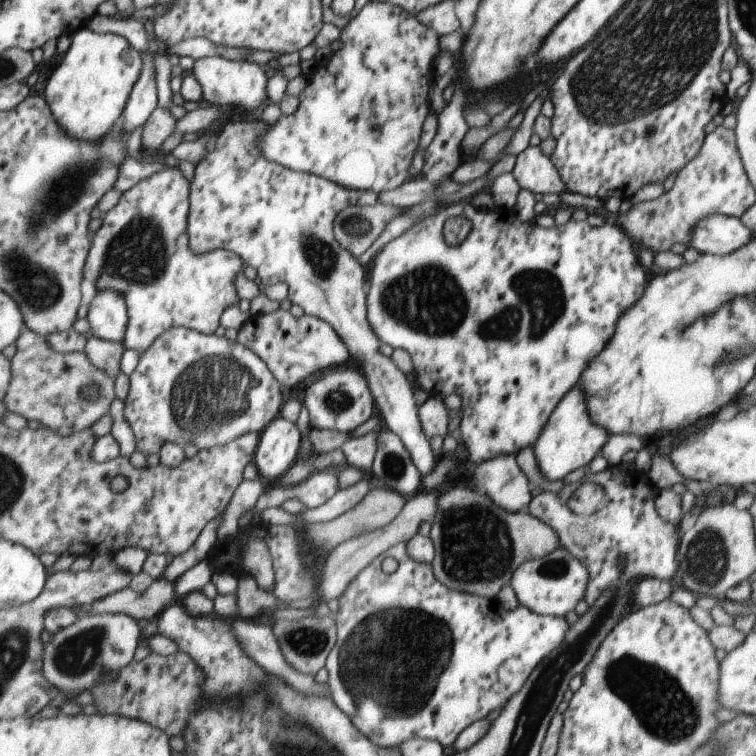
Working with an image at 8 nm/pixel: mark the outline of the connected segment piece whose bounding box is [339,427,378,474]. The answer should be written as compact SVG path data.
M377 428L366 433L360 438L349 439L339 449L343 451L345 462L364 472L369 473L375 454L375 440L377 440Z

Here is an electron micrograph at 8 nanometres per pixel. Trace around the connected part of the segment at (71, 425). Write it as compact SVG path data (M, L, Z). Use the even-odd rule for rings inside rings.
M26 328L16 343L16 353L12 357L14 375L11 388L4 400L7 408L14 413L24 416L27 420L35 420L41 426L58 432L61 436L68 437L90 429L97 420L109 414L111 404L115 398L115 384L105 370L99 370L83 351L56 352L47 344L41 334ZM89 382L97 382L101 386L101 396L97 402L83 402L77 394L75 404L75 390L83 390Z

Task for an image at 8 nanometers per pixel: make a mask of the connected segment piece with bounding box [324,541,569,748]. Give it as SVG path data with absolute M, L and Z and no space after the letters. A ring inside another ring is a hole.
M399 542L384 550L371 560L369 566L365 566L359 574L347 584L341 598L339 598L339 608L333 612L336 628L336 639L333 648L329 651L324 662L325 670L327 670L326 686L328 687L331 700L337 705L341 712L347 712L347 716L355 716L355 728L359 728L361 732L365 732L363 736L371 736L367 740L371 744L379 744L381 746L399 746L402 742L409 740L411 736L415 738L435 738L435 740L443 740L443 746L449 748L453 744L453 740L457 738L459 732L463 728L467 728L469 724L473 724L475 720L485 718L489 712L493 710L501 710L505 706L505 702L523 686L523 682L527 680L527 676L531 674L531 670L555 648L561 646L565 632L569 630L569 624L564 617L555 615L539 615L531 612L531 609L523 608L517 605L514 610L503 610L499 606L496 599L488 599L475 595L473 593L447 588L435 576L433 566L423 562L415 562L407 556L406 542ZM385 558L392 558L397 562L397 569L392 573L385 573L381 570L381 562Z

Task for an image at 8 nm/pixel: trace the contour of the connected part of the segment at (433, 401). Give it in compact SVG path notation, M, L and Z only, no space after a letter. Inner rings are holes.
M433 394L418 408L419 424L422 425L423 434L429 440L432 436L448 435L447 422L449 414L445 404L441 402L442 395Z

